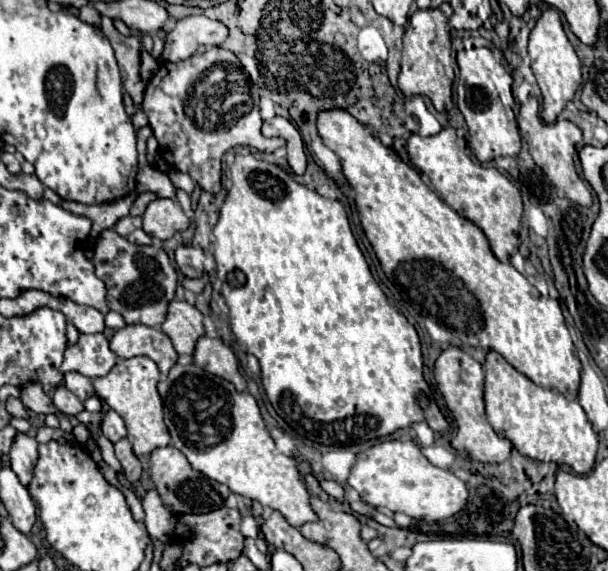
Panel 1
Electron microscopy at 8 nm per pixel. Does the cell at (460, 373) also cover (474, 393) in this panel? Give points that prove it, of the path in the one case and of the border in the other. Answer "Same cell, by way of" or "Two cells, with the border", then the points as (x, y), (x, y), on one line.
Same cell, by way of (472, 380)

